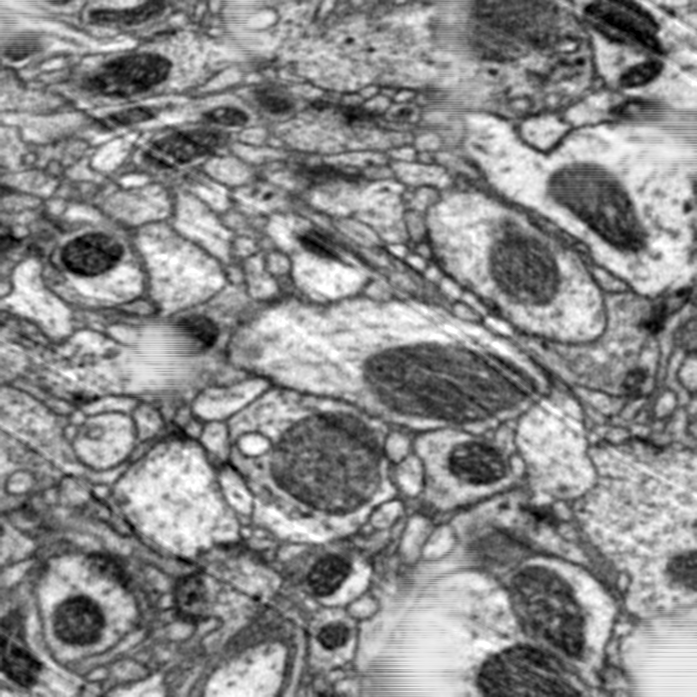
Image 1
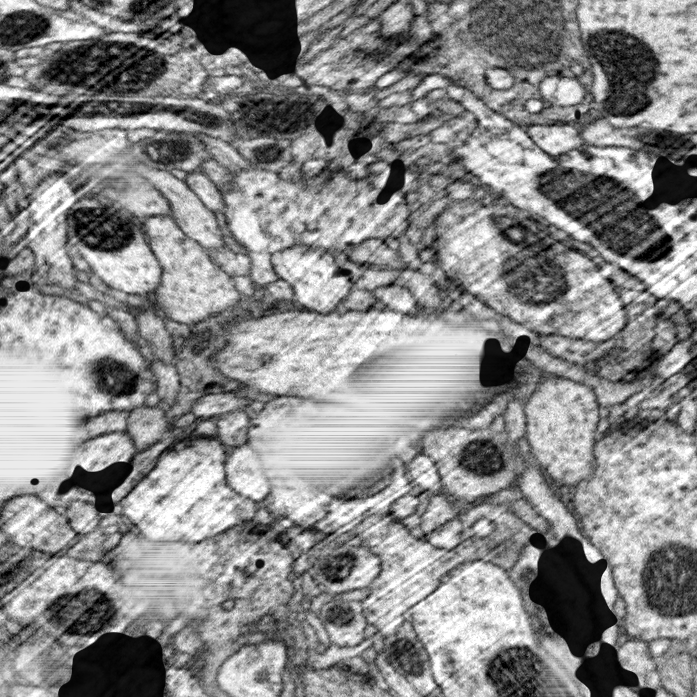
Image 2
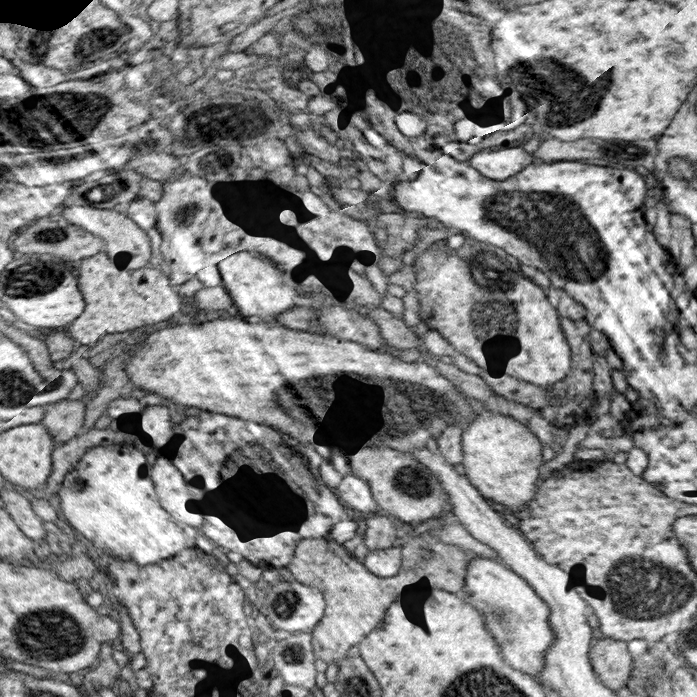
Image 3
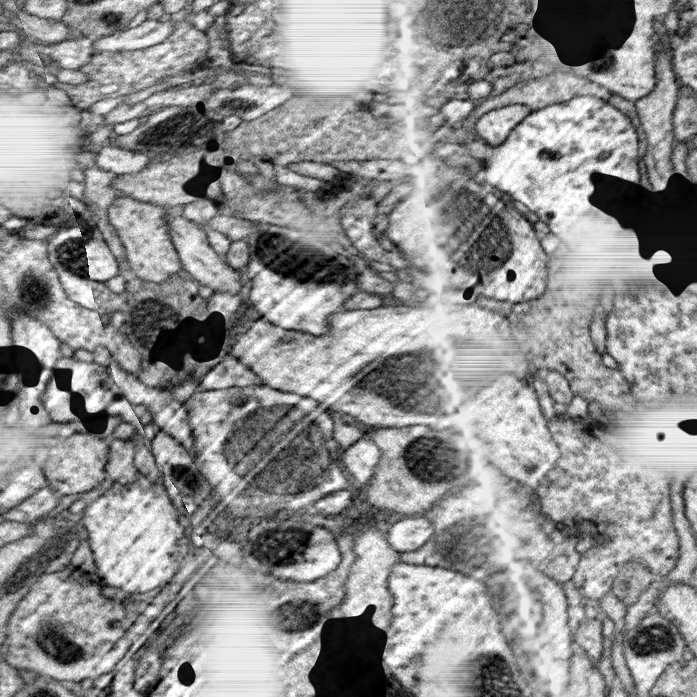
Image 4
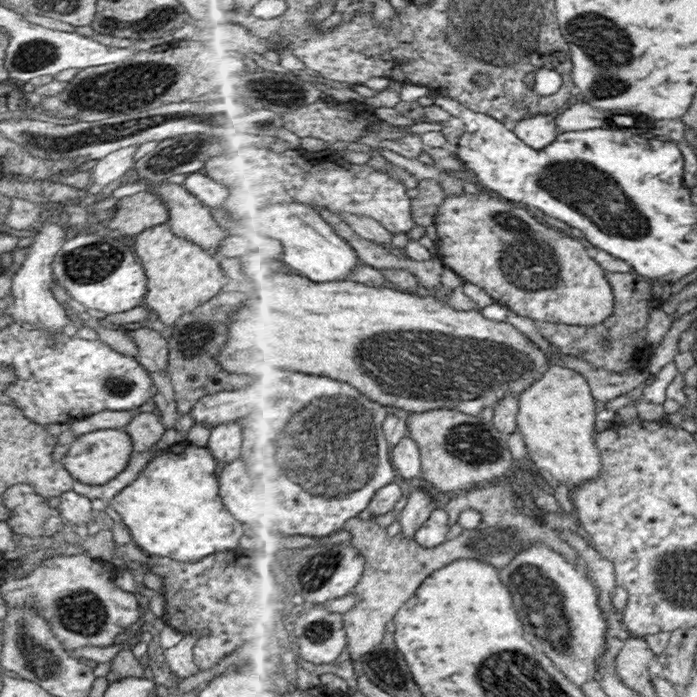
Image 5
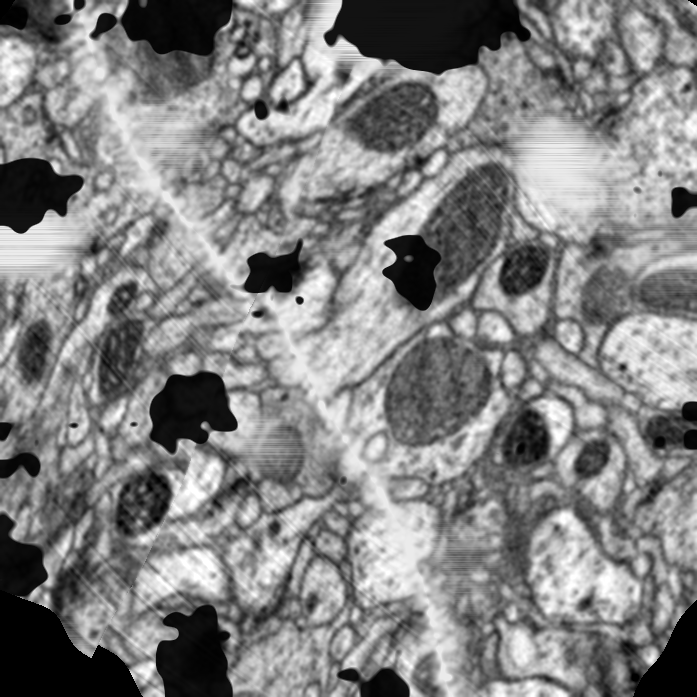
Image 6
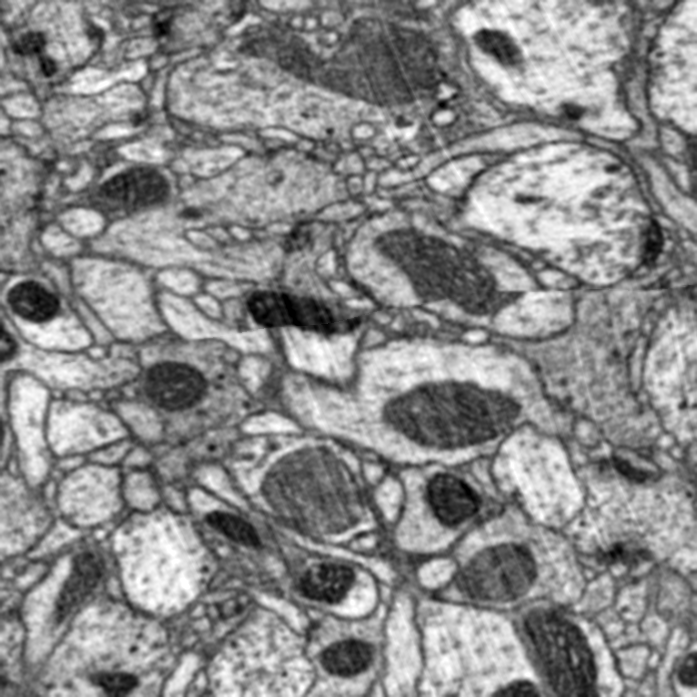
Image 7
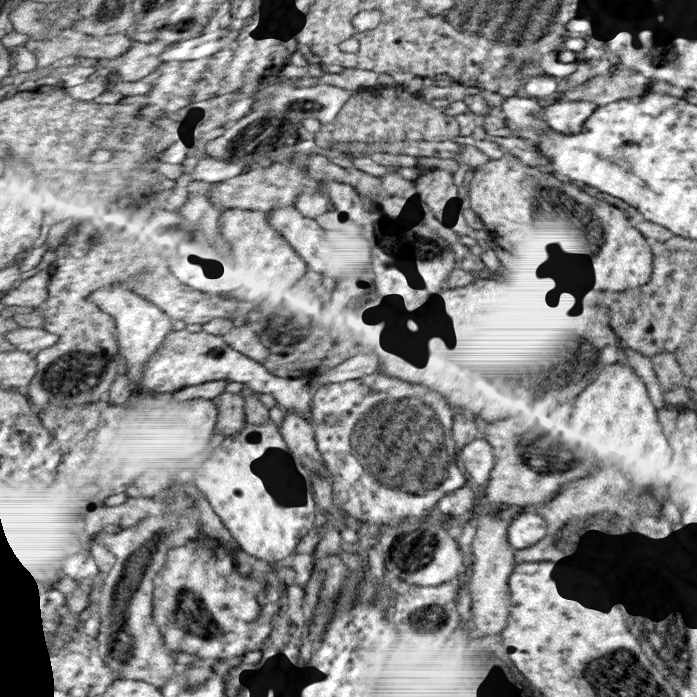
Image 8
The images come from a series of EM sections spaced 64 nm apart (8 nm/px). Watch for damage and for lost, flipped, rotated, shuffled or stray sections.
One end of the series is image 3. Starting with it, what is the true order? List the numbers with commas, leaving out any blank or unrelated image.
3, 2, 5, 1, 6, 8, 4, 7

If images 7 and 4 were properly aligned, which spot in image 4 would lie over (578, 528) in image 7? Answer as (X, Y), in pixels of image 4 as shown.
(549, 489)

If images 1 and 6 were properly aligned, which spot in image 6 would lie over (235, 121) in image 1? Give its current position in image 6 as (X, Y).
(126, 300)

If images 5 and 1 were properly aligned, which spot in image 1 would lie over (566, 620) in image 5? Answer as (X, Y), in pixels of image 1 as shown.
(571, 611)

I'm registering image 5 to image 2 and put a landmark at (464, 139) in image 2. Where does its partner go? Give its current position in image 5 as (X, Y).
(454, 143)

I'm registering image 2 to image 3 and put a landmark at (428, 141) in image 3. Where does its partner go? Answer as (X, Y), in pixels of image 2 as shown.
(513, 95)

